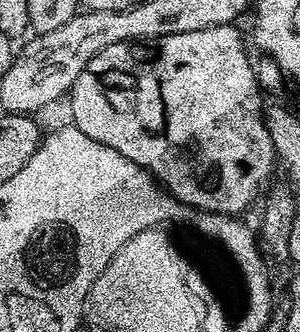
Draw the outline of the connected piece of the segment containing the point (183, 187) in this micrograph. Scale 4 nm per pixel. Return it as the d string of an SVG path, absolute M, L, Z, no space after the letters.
M234 24L218 25L205 27L201 31L185 31L168 37L157 37L150 43L122 41L105 47L105 51L97 54L83 68L81 75L77 75L77 79L71 85L69 102L71 101L70 120L78 129L85 131L85 135L89 135L94 141L113 147L118 153L147 170L166 192L175 196L181 203L203 209L205 212L226 213L230 217L238 218L254 203L255 196L259 197L264 186L272 180L271 172L277 169L277 158L268 122L265 120L265 115L263 119L263 113L259 110L261 88L255 79L255 66L252 59L247 58L243 37L235 28Z

